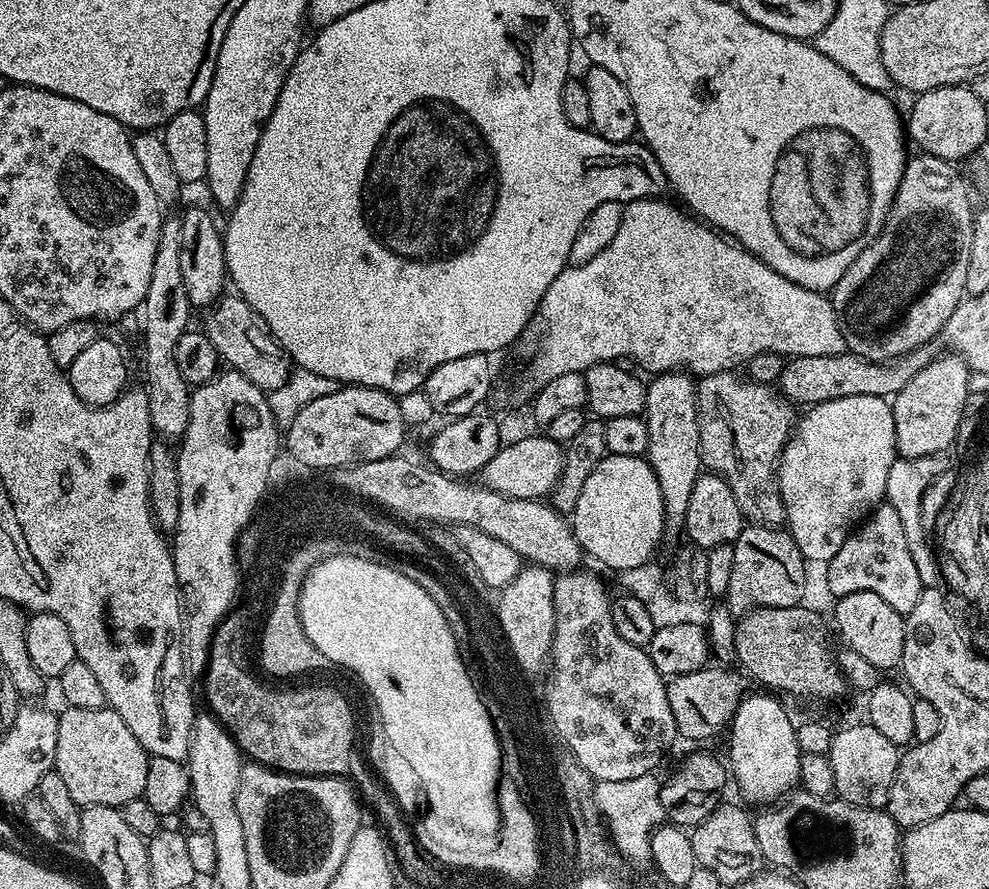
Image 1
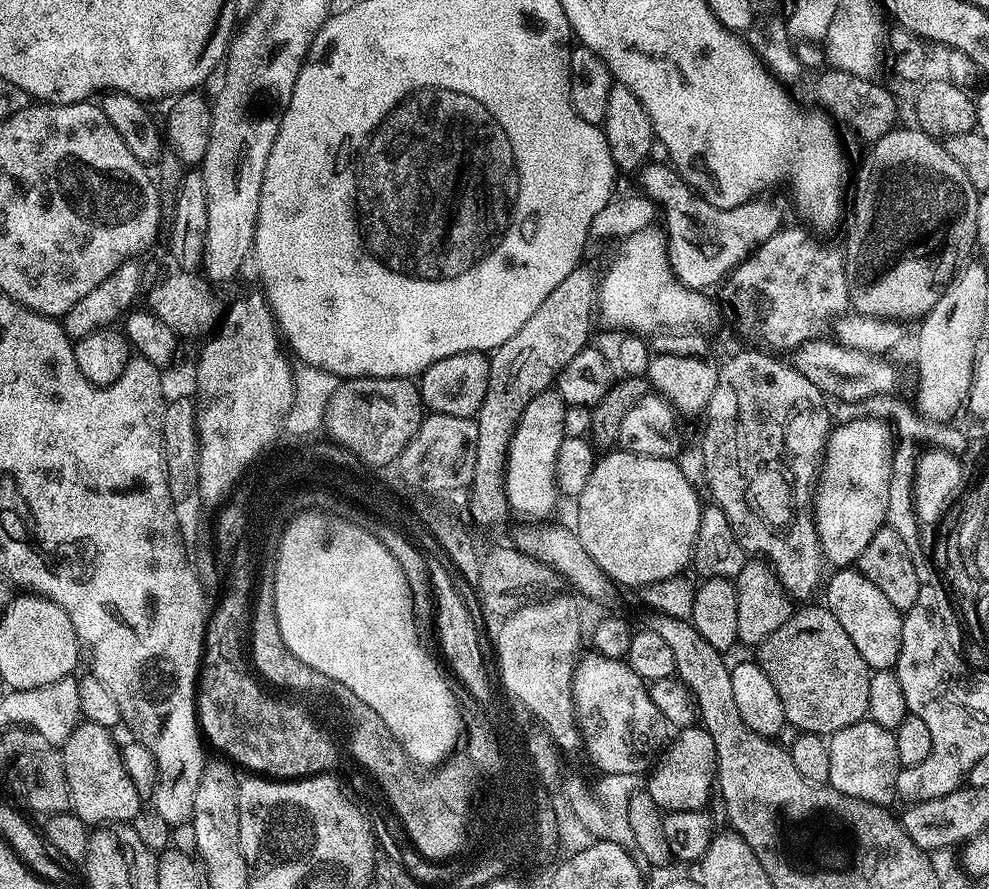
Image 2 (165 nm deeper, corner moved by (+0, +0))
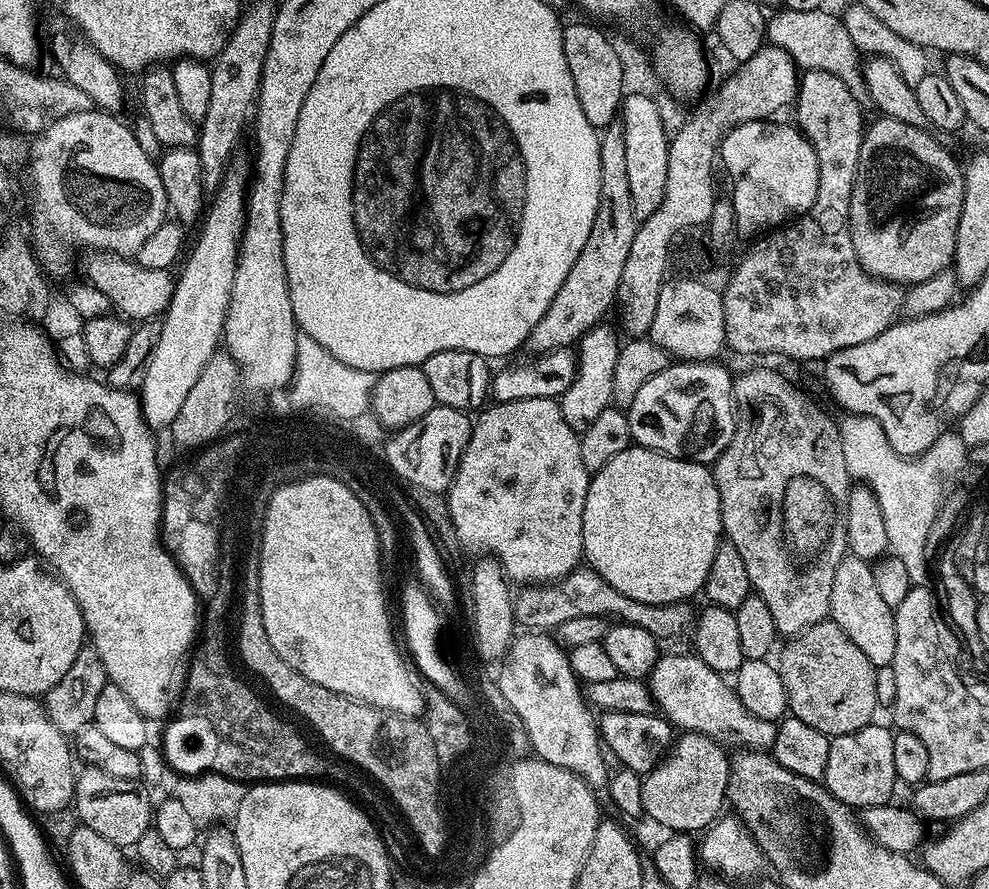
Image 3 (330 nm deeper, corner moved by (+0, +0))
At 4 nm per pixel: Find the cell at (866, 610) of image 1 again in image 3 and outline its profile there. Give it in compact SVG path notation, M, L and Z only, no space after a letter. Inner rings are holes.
M851 554L845 555L842 562L838 562L838 570L834 570L834 586L830 586L830 619L842 630L846 630L846 638L870 658L875 668L889 667L894 658L894 646L896 645L896 613L893 608L886 606L885 600L880 597L877 584L874 583L872 564L867 560L859 560Z

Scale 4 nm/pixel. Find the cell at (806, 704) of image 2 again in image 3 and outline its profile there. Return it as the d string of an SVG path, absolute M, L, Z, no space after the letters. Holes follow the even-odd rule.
M829 618L799 632L785 644L788 645L778 659L778 667L786 686L788 712L791 715L806 722L806 726L814 726L814 730L822 730L822 734L830 738L854 734L854 730L862 730L867 724L873 723L875 716L872 715L878 711L878 693L874 687L877 668L870 662L870 658L866 658L866 654L862 654L862 650L858 650L858 646L854 646L854 642L850 642L850 638L846 638L846 630L842 630L842 626Z

